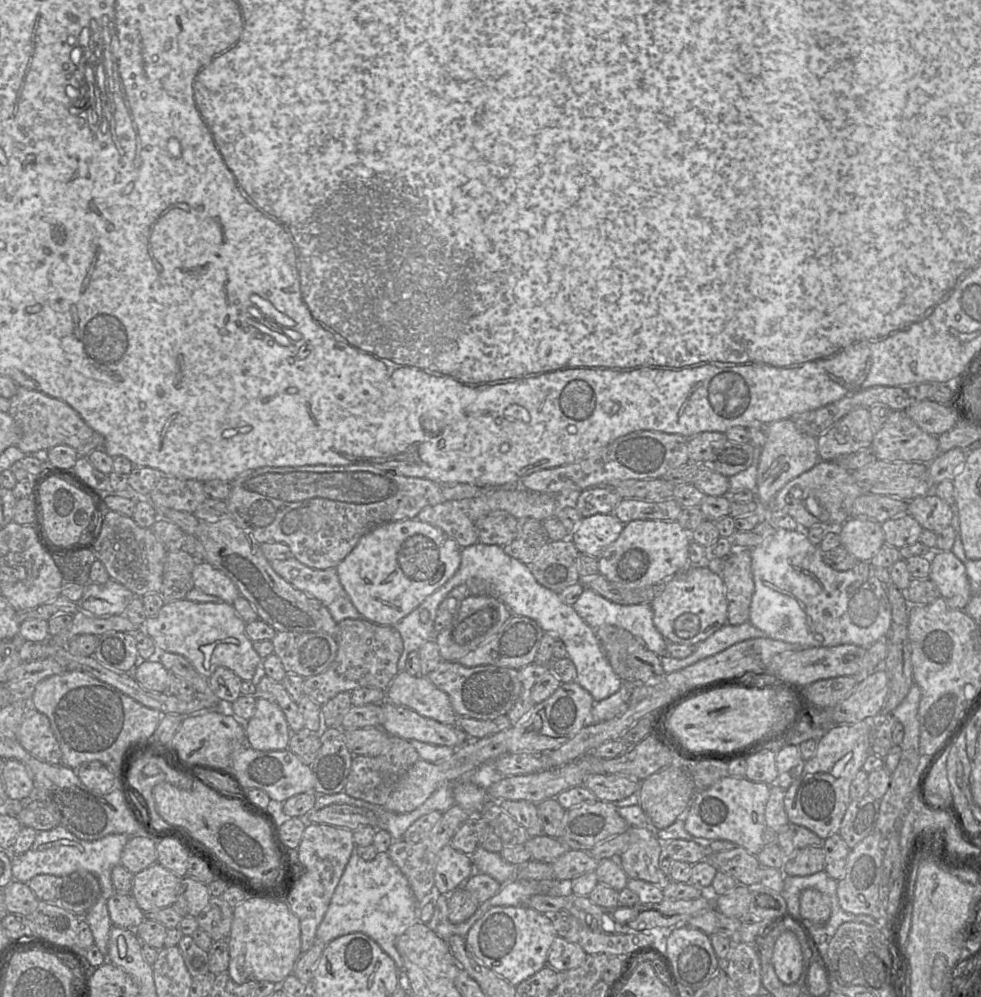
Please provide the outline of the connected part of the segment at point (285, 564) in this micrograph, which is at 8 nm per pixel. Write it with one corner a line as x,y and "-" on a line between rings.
294,557
273,560
270,565
292,586
320,600
335,622
339,623
346,618
363,618
341,585
336,567
315,569

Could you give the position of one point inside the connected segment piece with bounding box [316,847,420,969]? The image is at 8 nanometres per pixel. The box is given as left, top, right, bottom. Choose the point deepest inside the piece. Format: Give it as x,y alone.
374,897

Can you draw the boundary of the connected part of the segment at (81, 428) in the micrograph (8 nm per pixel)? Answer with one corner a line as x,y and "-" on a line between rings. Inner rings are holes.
17,386
17,393
9,399
9,415
18,427
17,446
24,453
50,450
57,445
72,447
78,457
87,457
96,449
103,449
103,435
91,428
80,414
66,402
39,391

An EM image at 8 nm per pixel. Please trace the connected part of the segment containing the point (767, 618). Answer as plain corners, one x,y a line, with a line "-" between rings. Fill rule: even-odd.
798,527
797,530
793,531
777,528
771,537
751,549
751,571
754,580
754,593
750,605
748,621
756,628
765,632
767,637
793,644
799,648
831,647
842,644
854,644
868,649
881,637
887,636
891,629
892,609
888,599
886,585
872,574
872,566
869,562
858,562
855,567
847,571
837,571
828,566
823,561
822,552
819,549
819,546
816,546
809,541
806,531
807,530
803,530
801,527

